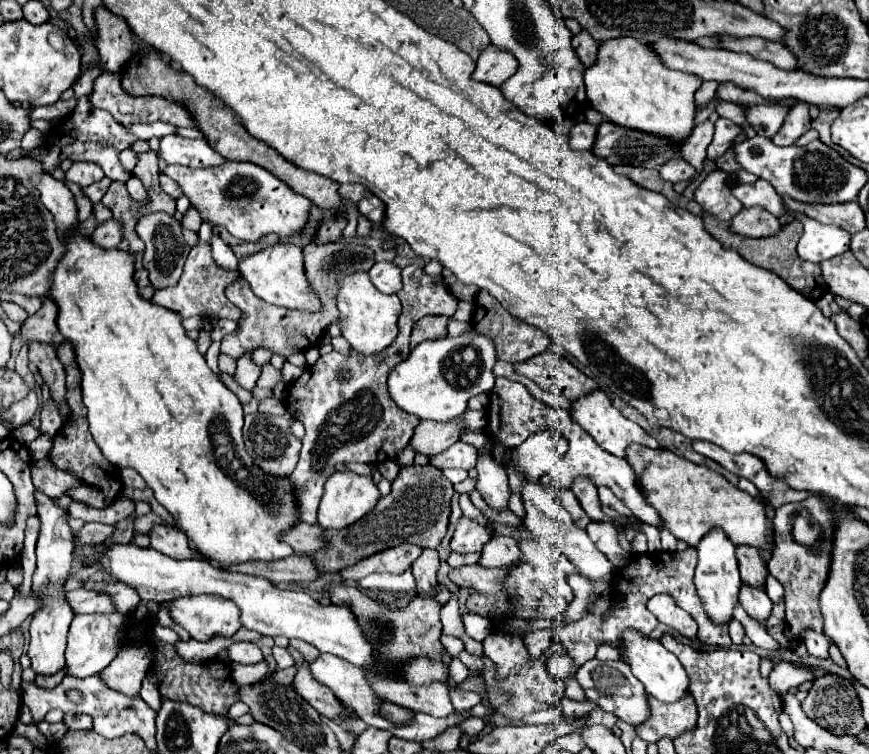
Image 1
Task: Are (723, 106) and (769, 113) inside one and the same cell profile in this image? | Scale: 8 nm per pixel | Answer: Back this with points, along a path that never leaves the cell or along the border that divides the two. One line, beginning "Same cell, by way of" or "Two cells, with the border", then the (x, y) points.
Two cells, with the border (747, 109), (745, 111), (746, 120), (748, 121), (748, 124), (750, 124), (750, 126), (752, 126), (752, 128), (756, 130), (758, 135)

